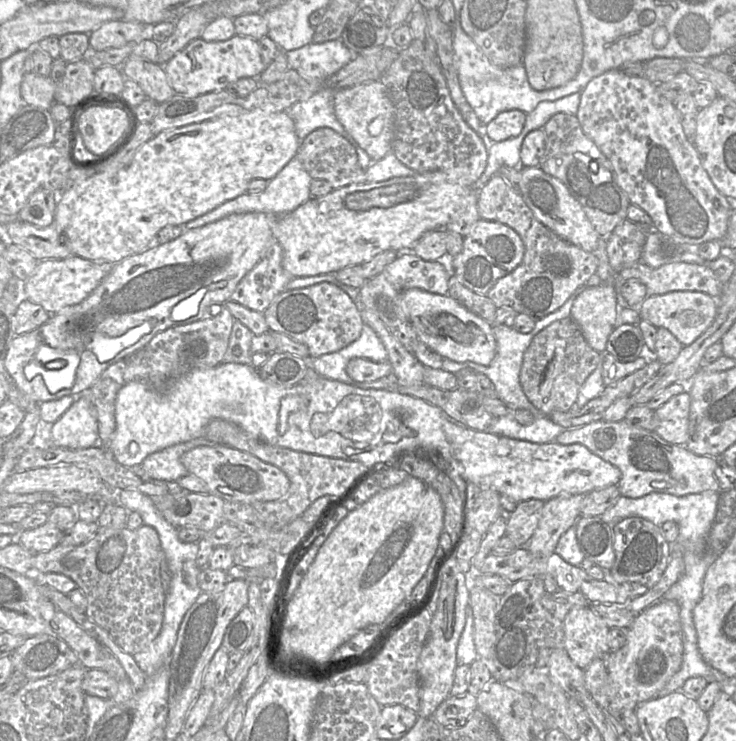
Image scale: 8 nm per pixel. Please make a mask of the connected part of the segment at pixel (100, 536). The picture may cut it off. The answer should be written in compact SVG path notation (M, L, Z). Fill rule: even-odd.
M146 524L135 530L128 528L100 529L94 537L78 546L60 545L34 554L33 575L59 573L71 578L87 599L85 614L106 630L117 645L126 653L134 655L143 651L159 634L164 616L165 590L161 581L161 549L157 531Z

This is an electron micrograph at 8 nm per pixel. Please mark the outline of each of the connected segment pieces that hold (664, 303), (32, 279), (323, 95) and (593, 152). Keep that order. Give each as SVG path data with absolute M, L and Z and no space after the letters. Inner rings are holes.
M672 291L662 295L648 295L637 308L640 319L656 328L668 329L683 345L692 344L714 322L718 313L718 301L697 291Z
M72 255L64 259L39 261L32 275L24 281L24 298L42 306L49 314L58 313L65 307L76 305L90 293L111 271L114 264L94 262Z
M324 88L324 89L319 90L319 91L316 92L315 94L313 94L313 95L312 95L310 98L308 98L307 100L299 101L299 102L296 102L295 104L293 104L293 105L290 107L290 109L288 110L288 113L289 113L289 115L291 116L291 118L293 119L293 121L294 121L294 124L295 124L295 133L296 133L298 139L299 139L300 141L302 141L306 136L308 136L311 132L313 132L314 130L316 130L316 129L318 129L318 128L323 128L323 127L331 128L331 129L333 129L335 132L337 132L338 134L340 134L343 138L345 138L346 140L348 140L348 141L351 143L351 145L352 145L352 146L355 148L355 150L356 150L356 153L357 153L358 158L360 159L359 154L358 154L358 152L357 152L358 147L354 144L354 138L344 129L344 127L341 125L341 123L340 123L340 122L338 121L338 119L336 118L336 115L335 115L335 112L334 112L334 96L335 96L335 93L336 93L336 90L335 90L335 89Z
M557 113L542 129L545 132L545 150L538 167L560 180L580 203L595 230L600 235L609 236L618 224L627 219L627 209L631 204L627 194L617 184L610 162L584 134L576 115ZM594 158L607 170L600 167L597 172L591 172L590 163Z

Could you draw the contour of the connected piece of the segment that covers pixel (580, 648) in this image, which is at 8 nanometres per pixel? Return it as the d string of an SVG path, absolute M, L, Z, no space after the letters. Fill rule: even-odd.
M575 606L564 619L564 648L571 660L580 668L585 669L594 659L606 656L610 652L610 627L592 609L591 606Z

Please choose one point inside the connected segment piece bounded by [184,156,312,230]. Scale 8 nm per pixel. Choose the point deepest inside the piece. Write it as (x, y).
(290, 188)

